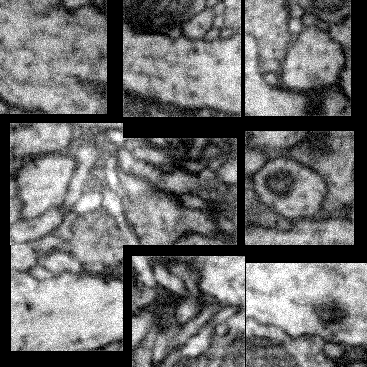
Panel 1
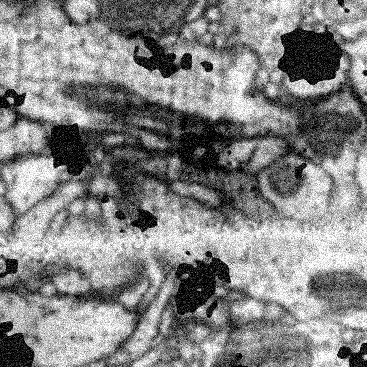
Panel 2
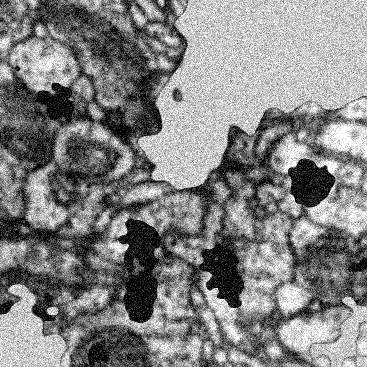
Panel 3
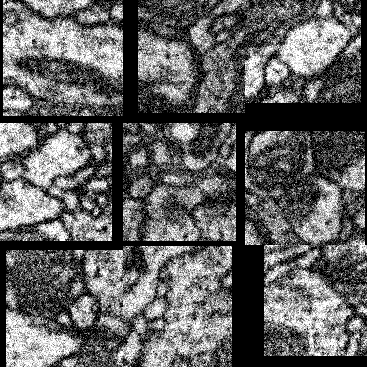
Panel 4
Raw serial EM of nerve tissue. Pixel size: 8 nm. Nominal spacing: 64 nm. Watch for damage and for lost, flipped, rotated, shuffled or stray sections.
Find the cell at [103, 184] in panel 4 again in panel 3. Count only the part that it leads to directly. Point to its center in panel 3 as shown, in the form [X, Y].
[264, 192]

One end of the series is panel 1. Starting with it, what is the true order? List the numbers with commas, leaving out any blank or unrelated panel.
1, 2, 3, 4

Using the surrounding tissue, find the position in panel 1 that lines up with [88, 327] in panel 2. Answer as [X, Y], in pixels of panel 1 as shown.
[89, 313]

